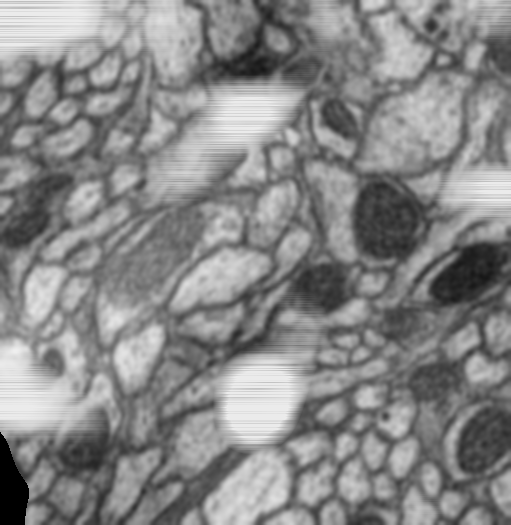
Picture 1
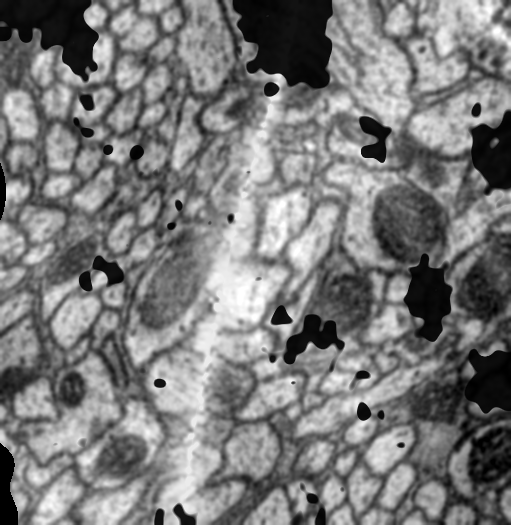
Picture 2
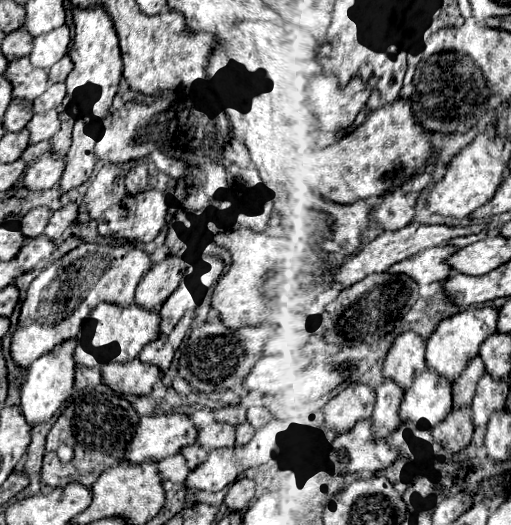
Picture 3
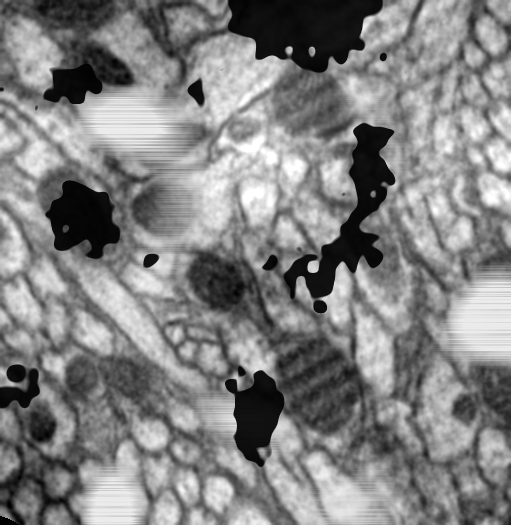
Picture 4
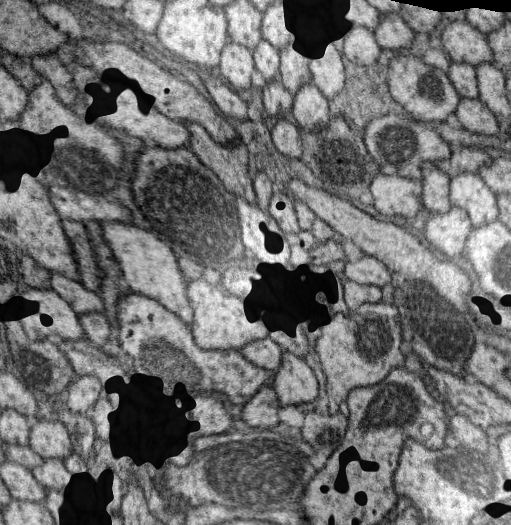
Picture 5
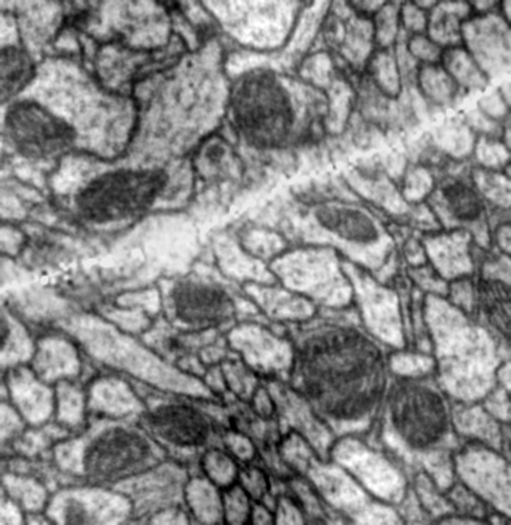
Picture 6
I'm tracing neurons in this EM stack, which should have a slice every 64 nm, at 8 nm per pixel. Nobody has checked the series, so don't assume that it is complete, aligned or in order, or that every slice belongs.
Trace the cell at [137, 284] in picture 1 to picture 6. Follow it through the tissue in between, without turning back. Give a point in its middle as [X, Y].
[360, 238]

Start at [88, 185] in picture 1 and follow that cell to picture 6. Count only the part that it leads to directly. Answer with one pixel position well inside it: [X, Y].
[418, 182]

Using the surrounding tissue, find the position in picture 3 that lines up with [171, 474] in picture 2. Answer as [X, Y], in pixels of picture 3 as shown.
[18, 494]

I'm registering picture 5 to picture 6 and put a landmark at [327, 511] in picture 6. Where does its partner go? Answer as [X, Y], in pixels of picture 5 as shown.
[190, 77]

